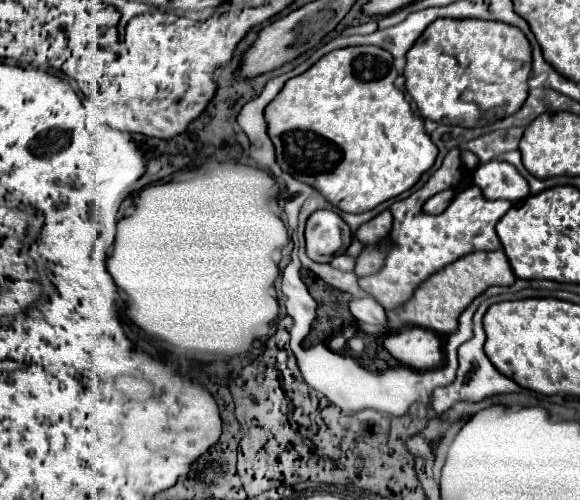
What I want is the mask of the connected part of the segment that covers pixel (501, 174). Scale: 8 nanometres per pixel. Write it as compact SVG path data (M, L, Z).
M492 160L488 164L480 164L472 172L472 182L482 188L488 200L510 200L520 202L530 196L528 182L518 174L518 170L500 160Z

